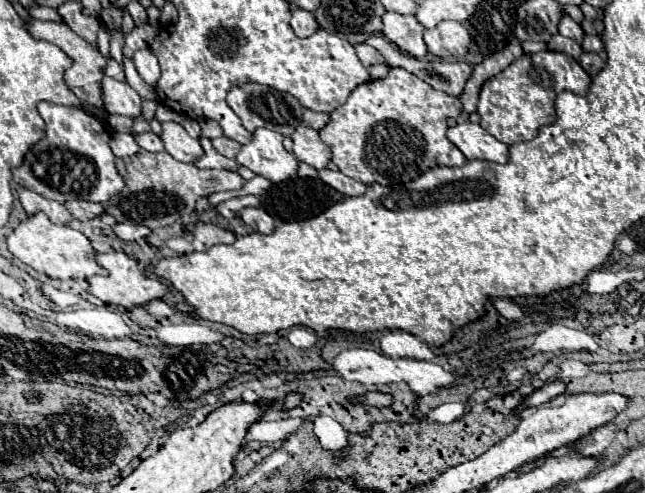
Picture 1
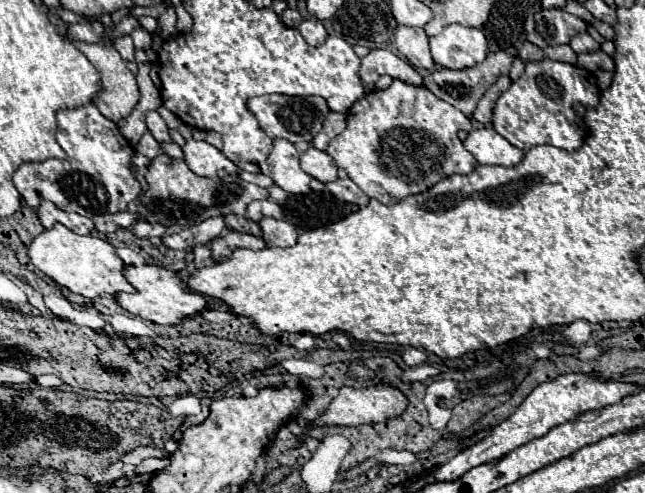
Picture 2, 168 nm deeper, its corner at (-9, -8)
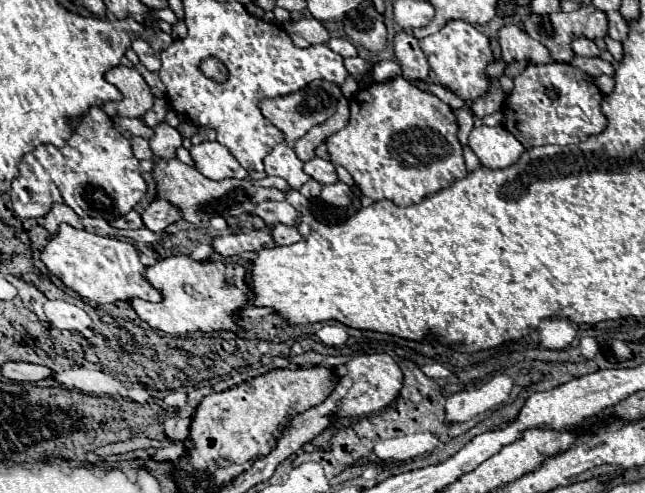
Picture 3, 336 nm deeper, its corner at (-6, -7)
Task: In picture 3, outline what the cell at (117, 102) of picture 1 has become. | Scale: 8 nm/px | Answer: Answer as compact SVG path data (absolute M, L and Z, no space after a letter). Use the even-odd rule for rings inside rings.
M159 123L155 127L155 135L149 139L149 147L159 159L173 159L175 151L181 147L183 137L177 129L169 127L167 123Z

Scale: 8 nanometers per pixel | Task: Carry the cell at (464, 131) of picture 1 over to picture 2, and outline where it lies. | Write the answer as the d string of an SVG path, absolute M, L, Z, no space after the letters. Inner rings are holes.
M478 128L468 134L464 140L464 148L478 160L478 164L498 164L512 168L516 166L524 152L496 134L492 128Z

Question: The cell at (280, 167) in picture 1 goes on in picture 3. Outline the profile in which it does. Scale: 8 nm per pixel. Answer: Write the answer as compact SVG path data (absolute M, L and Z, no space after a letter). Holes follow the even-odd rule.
M287 143L277 145L265 157L265 171L267 175L283 177L293 189L299 189L303 183L307 183L307 179L311 179L303 171L303 161L295 155L295 151Z

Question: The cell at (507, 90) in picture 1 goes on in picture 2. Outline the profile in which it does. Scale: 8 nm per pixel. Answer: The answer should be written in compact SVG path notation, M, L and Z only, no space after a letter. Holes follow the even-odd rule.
M544 58L540 62L528 62L524 74L516 82L512 82L510 88L498 98L494 106L492 126L502 138L524 152L538 144L552 144L564 150L576 150L584 143L587 129L576 118L572 106L582 104L594 108L598 100L600 90L592 72L574 64Z

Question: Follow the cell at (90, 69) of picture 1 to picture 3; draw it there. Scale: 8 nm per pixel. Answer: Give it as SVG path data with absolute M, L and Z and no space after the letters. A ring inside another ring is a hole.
M119 65L111 73L107 73L105 79L123 93L123 101L103 105L109 117L121 115L121 117L143 119L143 115L153 107L155 97L135 67Z

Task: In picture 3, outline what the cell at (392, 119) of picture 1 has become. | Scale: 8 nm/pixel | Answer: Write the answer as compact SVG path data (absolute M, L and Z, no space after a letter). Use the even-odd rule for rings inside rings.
M395 77L385 83L371 83L351 99L351 119L347 127L327 139L327 149L331 161L335 165L343 165L351 173L363 195L373 201L389 199L395 205L413 205L467 175L457 129L457 119L449 105L433 93L417 89L403 77Z

